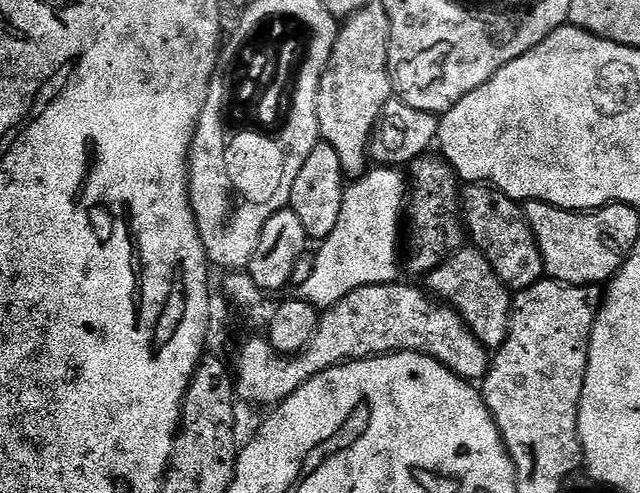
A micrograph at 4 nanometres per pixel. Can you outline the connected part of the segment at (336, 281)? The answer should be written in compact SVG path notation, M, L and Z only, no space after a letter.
M376 166L343 191L340 219L315 253L312 275L299 285L301 299L325 310L360 286L395 283L400 272L400 235L408 182L399 169Z

